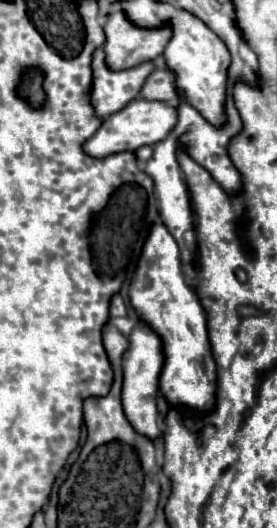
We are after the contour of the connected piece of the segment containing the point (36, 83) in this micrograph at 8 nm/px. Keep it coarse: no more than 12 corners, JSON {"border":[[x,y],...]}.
{"border":[[27,68],[17,96],[35,110],[45,104],[41,68]]}

